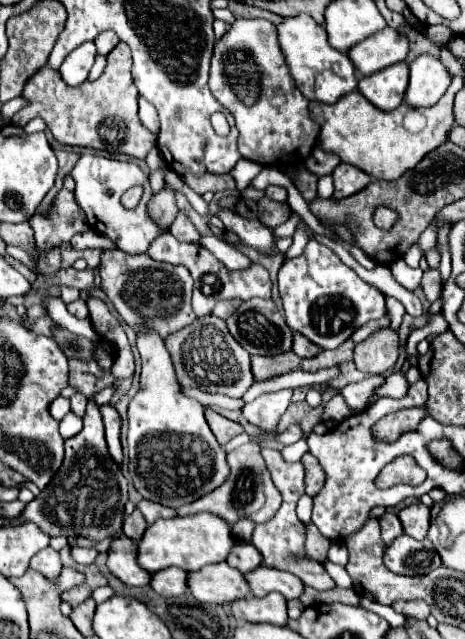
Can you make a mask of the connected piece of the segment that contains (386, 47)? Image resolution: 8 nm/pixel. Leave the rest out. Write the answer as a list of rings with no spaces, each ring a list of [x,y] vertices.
[[[386,27],[376,35],[360,41],[348,51],[358,75],[366,77],[376,71],[382,71],[394,63],[404,61],[408,55],[408,39],[402,31]]]

